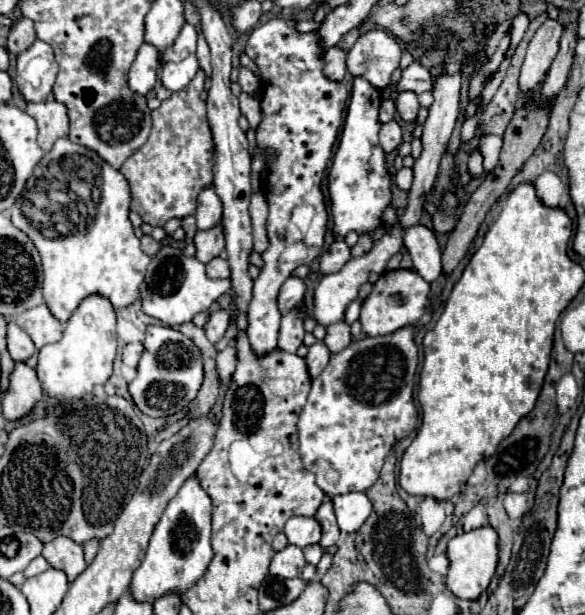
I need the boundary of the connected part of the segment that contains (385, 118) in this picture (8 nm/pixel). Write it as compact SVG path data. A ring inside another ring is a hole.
M388 98L388 100L382 100L380 104L380 114L378 114L378 122L384 124L384 122L390 122L394 118L394 102Z

